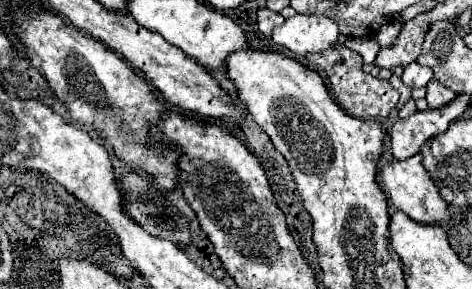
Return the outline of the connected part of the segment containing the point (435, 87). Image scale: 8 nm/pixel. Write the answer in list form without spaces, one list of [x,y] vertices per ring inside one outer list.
[[[432,80],[426,86],[426,102],[428,102],[428,108],[442,108],[448,102],[452,102],[454,98],[456,98],[456,94],[450,88],[442,86],[438,80]]]

